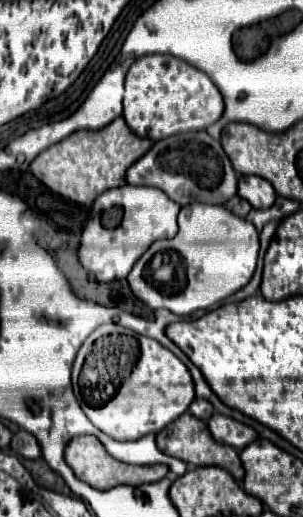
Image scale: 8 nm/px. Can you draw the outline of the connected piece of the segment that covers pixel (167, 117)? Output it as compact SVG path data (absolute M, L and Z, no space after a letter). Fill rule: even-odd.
M151 54L137 58L125 80L123 118L127 126L143 138L163 140L189 130L205 130L223 114L223 96L211 78L199 68L175 56Z

